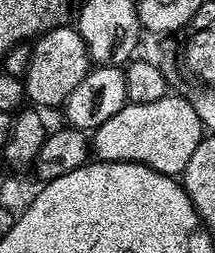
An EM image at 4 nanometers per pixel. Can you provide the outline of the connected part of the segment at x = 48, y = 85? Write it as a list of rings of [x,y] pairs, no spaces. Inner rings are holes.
[[[61,25],[49,29],[37,38],[32,48],[31,60],[23,81],[26,85],[27,98],[39,108],[63,106],[65,101],[76,89],[92,68],[90,50],[77,28]]]

